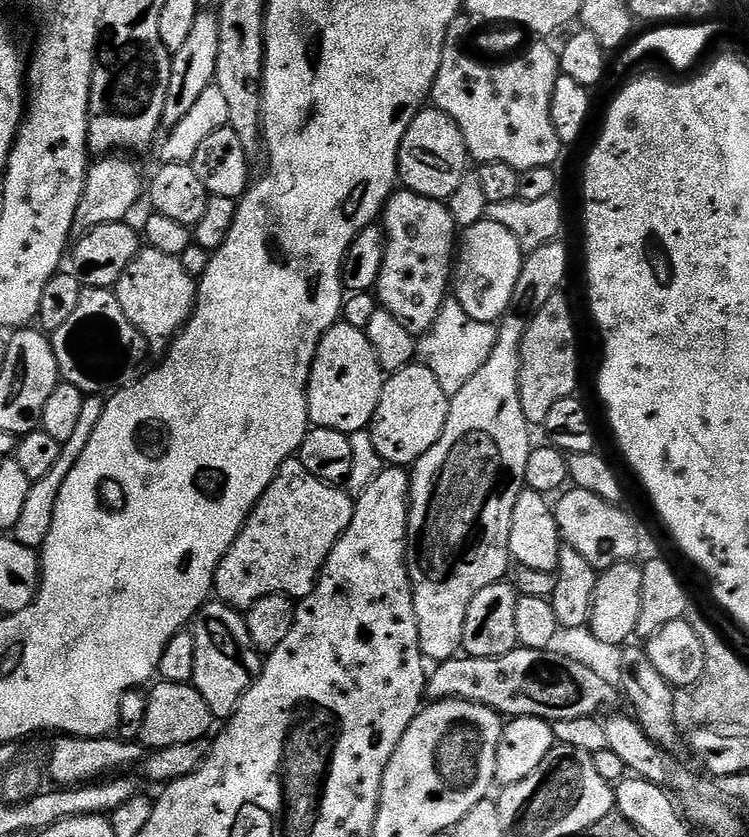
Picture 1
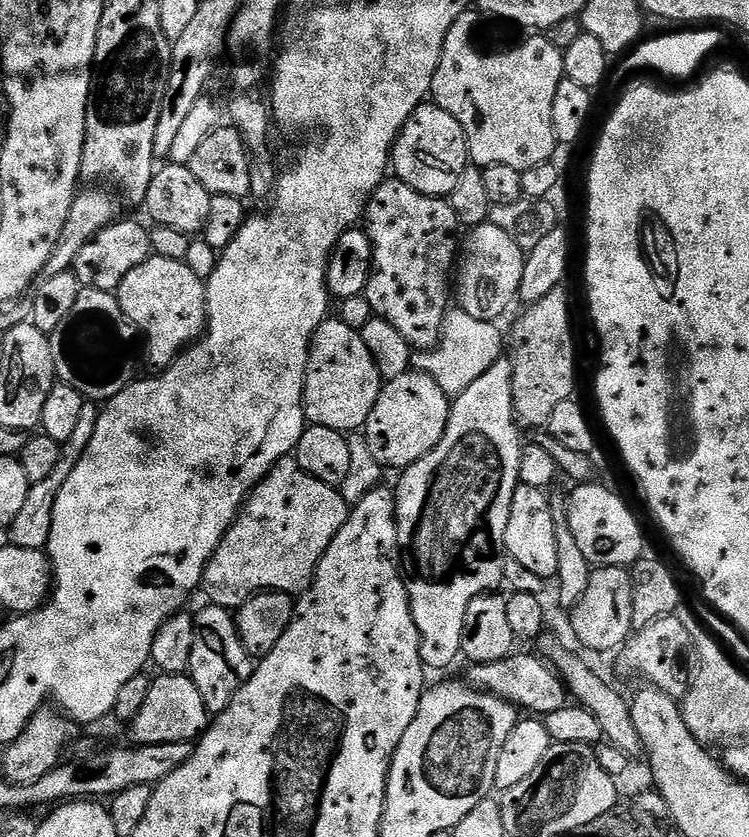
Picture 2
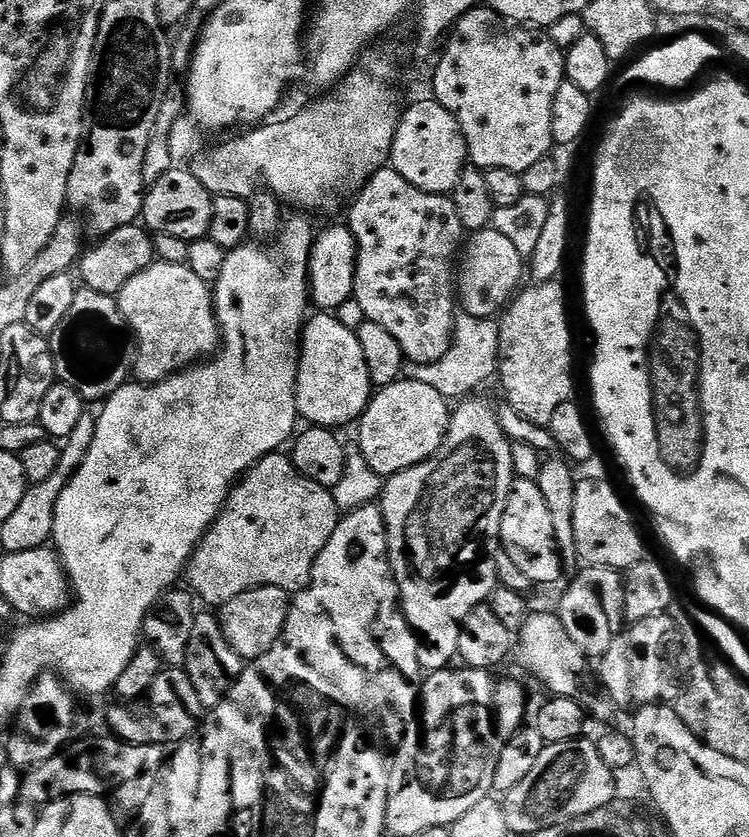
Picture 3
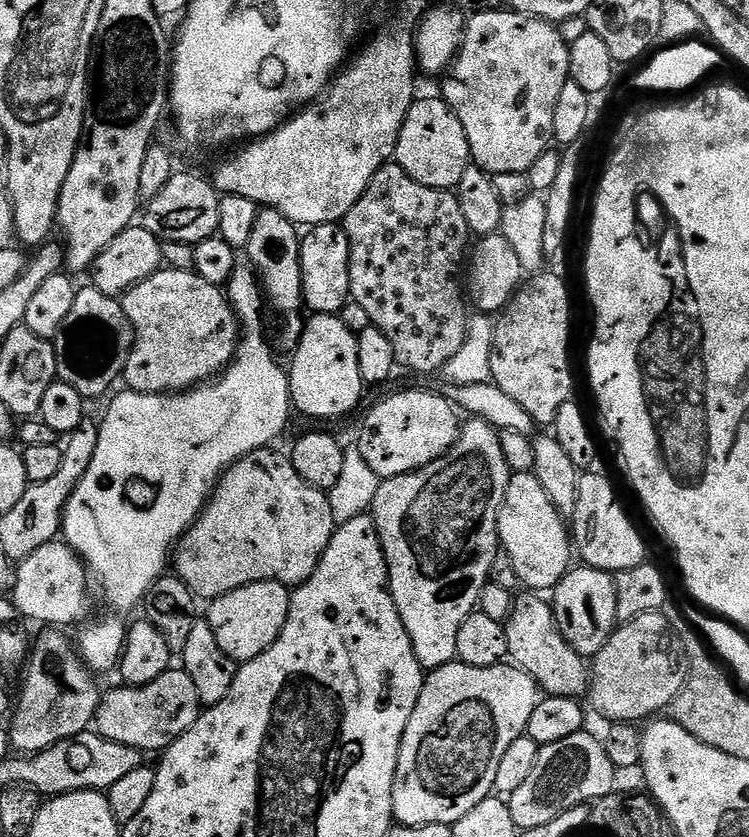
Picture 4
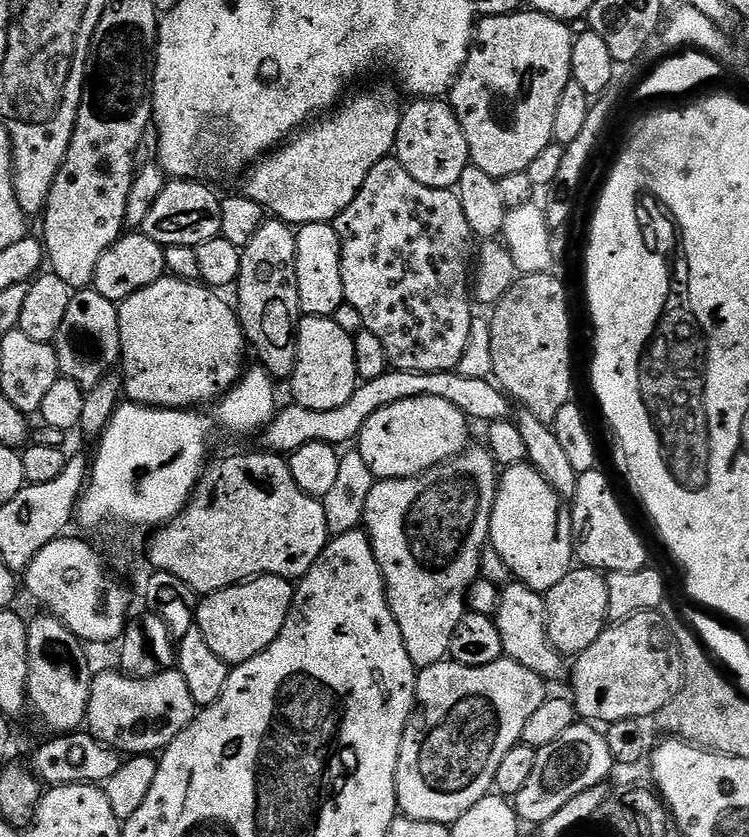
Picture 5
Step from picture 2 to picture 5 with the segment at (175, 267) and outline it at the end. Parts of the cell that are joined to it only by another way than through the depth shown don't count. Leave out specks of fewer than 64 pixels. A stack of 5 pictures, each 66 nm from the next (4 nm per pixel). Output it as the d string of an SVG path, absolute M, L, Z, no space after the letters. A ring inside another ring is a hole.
M165 274L158 282L154 282L154 286L146 286L146 290L138 290L138 294L130 294L130 298L120 301L118 307L120 309L120 363L118 365L119 371L122 373L122 392L125 397L133 404L145 404L148 408L187 408L189 410L195 409L197 406L204 406L200 404L211 405L213 402L219 401L228 389L236 385L237 380L240 379L242 373L245 371L246 363L244 364L244 352L246 356L246 341L244 338L244 331L240 325L240 317L233 305L228 304L223 300L219 291L213 290L203 282L193 282L191 280L180 280L177 276Z

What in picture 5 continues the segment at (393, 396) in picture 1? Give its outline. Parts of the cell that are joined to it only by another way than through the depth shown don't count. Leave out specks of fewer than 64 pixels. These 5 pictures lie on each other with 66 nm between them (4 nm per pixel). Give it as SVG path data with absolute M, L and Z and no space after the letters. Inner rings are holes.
M406 398L402 402L394 402L378 410L378 414L370 414L358 437L358 451L369 470L380 480L401 480L407 476L421 476L424 472L429 472L435 464L441 464L443 460L457 456L469 447L468 427L470 421L462 414L462 410L458 410L458 406L450 406L450 402L442 398Z

